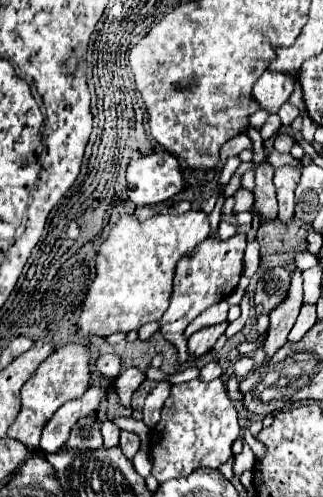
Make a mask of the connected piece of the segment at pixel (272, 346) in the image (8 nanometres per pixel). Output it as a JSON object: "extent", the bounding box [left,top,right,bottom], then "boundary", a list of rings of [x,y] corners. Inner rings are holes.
{"extent":[263,265,303,359],"boundary":[[[285,265],[285,267],[287,267],[289,277],[291,277],[291,287],[289,287],[289,293],[287,293],[285,301],[269,313],[269,317],[271,317],[269,335],[267,335],[265,345],[263,345],[263,349],[267,353],[267,359],[273,357],[273,353],[287,343],[287,335],[289,335],[291,327],[295,325],[295,319],[297,319],[299,309],[303,305],[303,287],[301,287],[303,279],[301,279],[301,273],[293,271],[291,265]]]}

